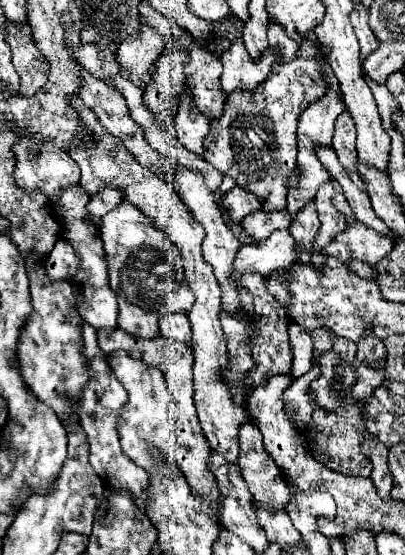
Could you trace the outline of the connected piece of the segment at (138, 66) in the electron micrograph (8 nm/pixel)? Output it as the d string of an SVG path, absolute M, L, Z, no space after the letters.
M143 19L139 23L141 23L139 35L135 35L135 39L125 39L121 43L117 59L123 65L123 69L127 69L131 81L143 89L145 83L149 81L149 69L165 45L157 29L147 25Z

